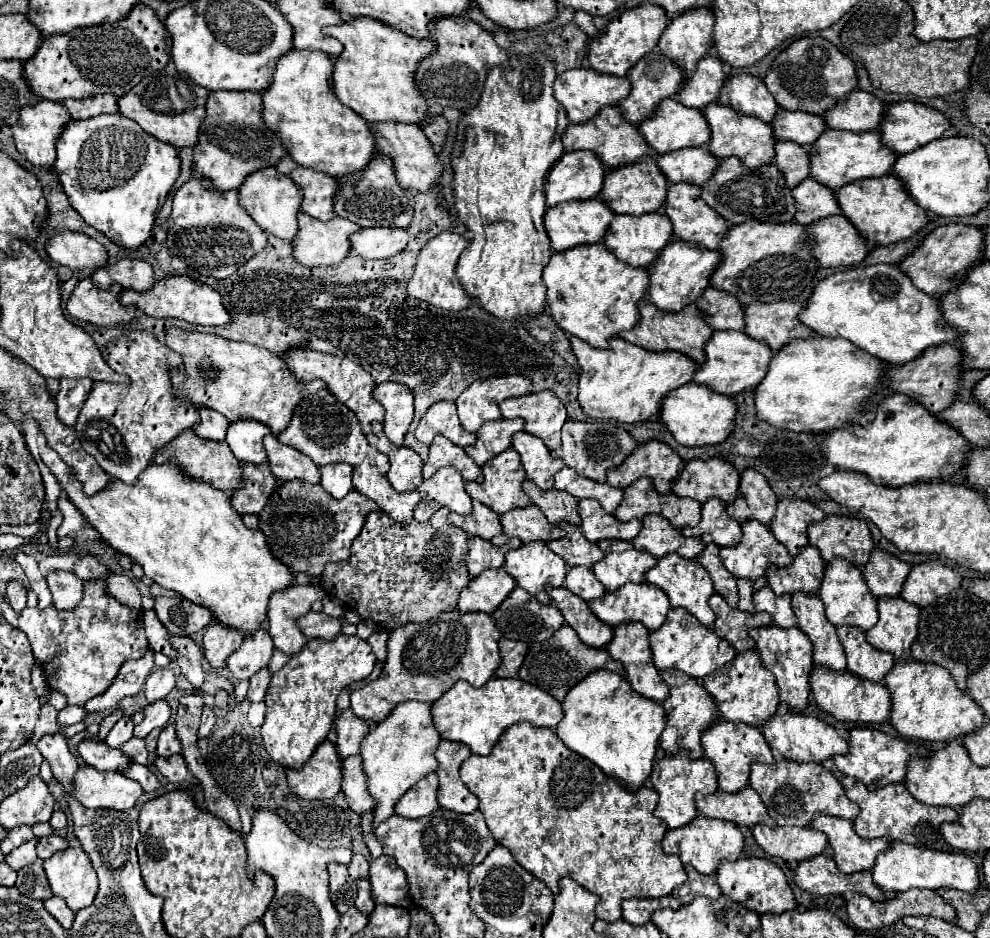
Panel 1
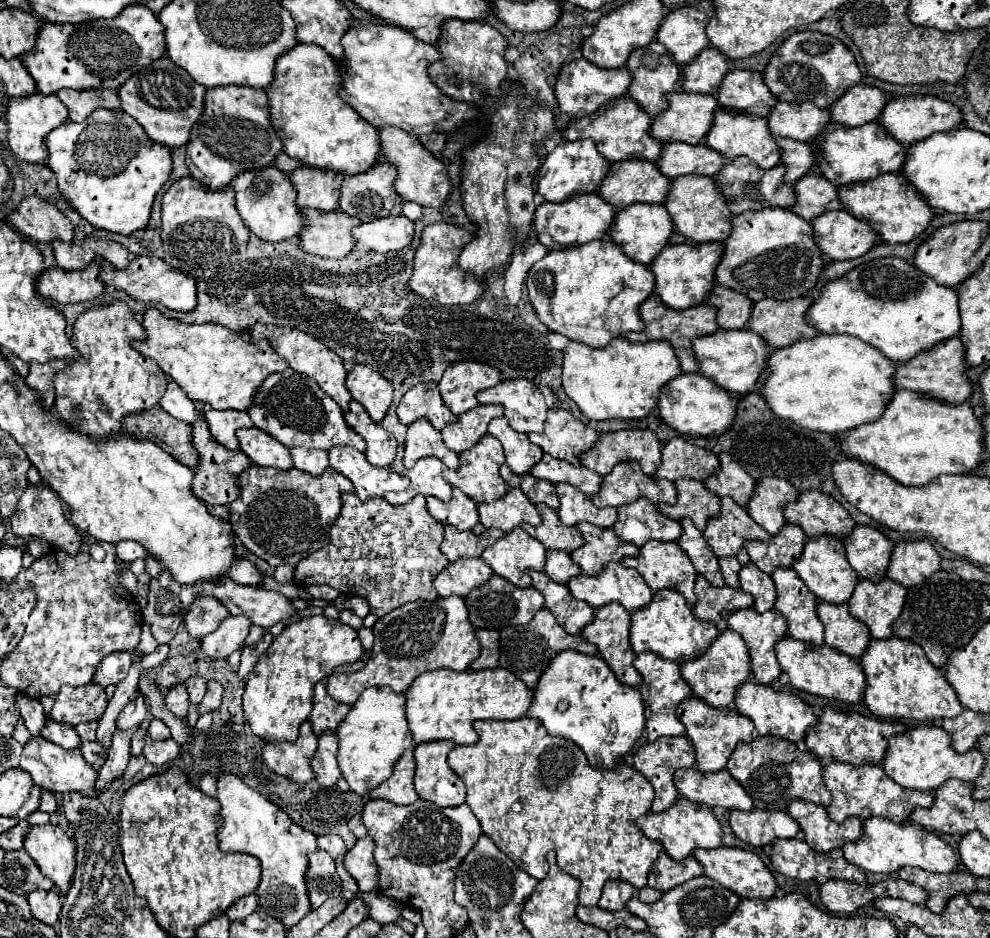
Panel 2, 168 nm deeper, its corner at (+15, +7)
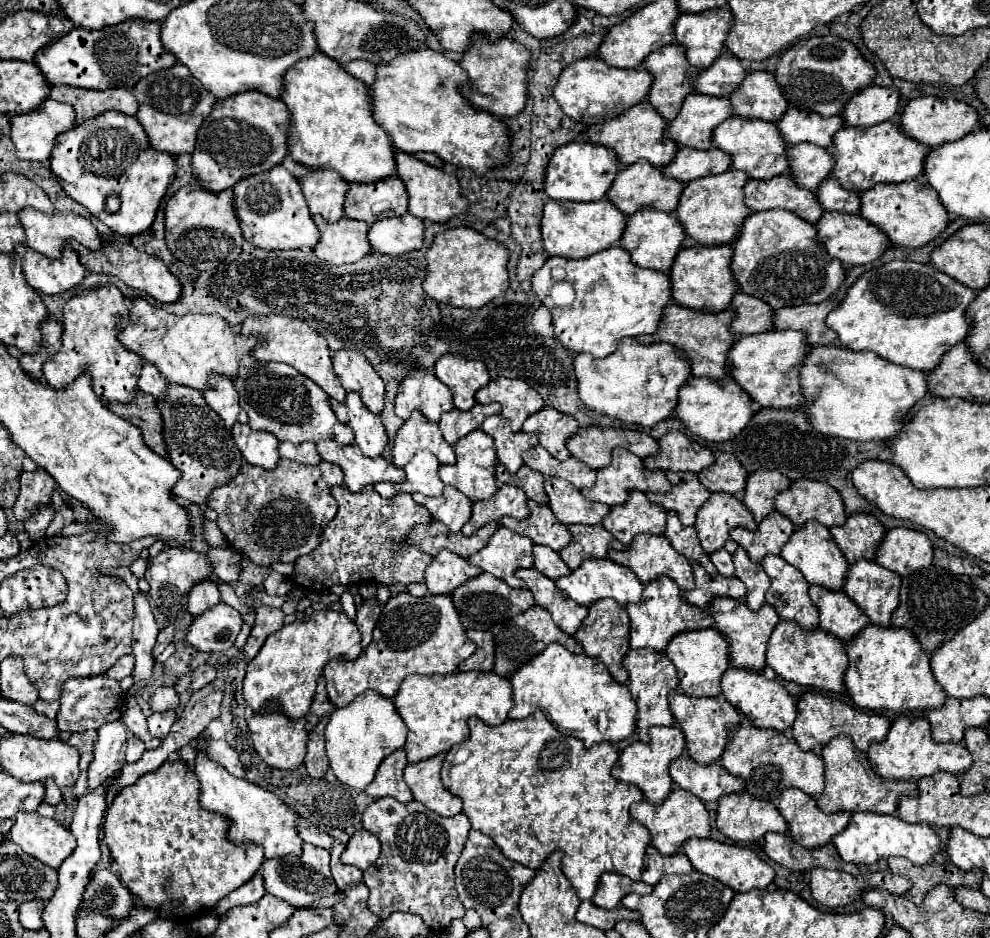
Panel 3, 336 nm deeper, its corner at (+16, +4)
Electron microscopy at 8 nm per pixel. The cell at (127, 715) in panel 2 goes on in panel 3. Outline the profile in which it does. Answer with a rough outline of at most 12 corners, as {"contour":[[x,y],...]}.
{"contour":[[122,722],[98,728],[88,792],[126,762]]}

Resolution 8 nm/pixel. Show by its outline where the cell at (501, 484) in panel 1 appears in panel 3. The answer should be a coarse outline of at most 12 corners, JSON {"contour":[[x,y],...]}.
{"contour":[[474,430],[454,444],[444,484],[472,502],[498,490],[494,440]]}

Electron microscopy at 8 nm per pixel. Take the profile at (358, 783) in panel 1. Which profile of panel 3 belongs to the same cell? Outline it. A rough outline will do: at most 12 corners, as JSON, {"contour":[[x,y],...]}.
{"contour":[[328,716],[308,740],[304,764],[314,778],[330,768],[324,750]]}

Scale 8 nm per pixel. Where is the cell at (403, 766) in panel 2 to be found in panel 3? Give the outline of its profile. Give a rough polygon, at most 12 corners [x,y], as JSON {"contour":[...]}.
{"contour":[[404,748],[386,756],[366,786],[372,798],[392,796],[410,802],[402,778]]}

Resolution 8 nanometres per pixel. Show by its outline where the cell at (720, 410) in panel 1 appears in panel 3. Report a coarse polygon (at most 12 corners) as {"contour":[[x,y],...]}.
{"contour":[[692,376],[674,416],[704,440],[738,436],[754,400],[732,378]]}

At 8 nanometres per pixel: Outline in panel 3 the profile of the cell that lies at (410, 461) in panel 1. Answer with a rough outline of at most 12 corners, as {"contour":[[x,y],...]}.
{"contour":[[358,392],[330,400],[366,456],[380,456],[388,436]]}

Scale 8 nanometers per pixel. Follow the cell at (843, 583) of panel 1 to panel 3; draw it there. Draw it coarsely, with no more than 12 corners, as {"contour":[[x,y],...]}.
{"contour":[[824,524],[792,532],[780,556],[808,584],[844,588],[848,562]]}

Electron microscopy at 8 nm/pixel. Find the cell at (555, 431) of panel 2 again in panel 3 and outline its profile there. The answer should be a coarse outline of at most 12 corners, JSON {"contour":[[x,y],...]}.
{"contour":[[542,408],[522,430],[538,434],[558,460],[570,456],[566,440],[578,430],[572,416]]}

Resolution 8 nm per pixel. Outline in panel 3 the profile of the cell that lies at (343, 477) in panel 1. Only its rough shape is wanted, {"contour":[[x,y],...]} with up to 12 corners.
{"contour":[[280,442],[282,458],[318,464],[314,442]]}

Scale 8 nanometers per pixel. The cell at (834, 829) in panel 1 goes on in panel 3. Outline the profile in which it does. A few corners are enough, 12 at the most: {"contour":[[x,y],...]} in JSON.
{"contour":[[798,788],[780,794],[790,836],[806,848],[828,844],[852,812],[820,812]]}

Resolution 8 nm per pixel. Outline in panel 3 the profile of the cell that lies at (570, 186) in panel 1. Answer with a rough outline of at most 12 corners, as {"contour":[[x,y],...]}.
{"contour":[[606,146],[556,148],[544,190],[552,200],[606,196],[620,162]]}

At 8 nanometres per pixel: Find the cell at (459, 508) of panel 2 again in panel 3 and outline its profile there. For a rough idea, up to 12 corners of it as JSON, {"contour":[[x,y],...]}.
{"contour":[[452,486],[442,496],[412,498],[452,532],[472,516],[472,502]]}

